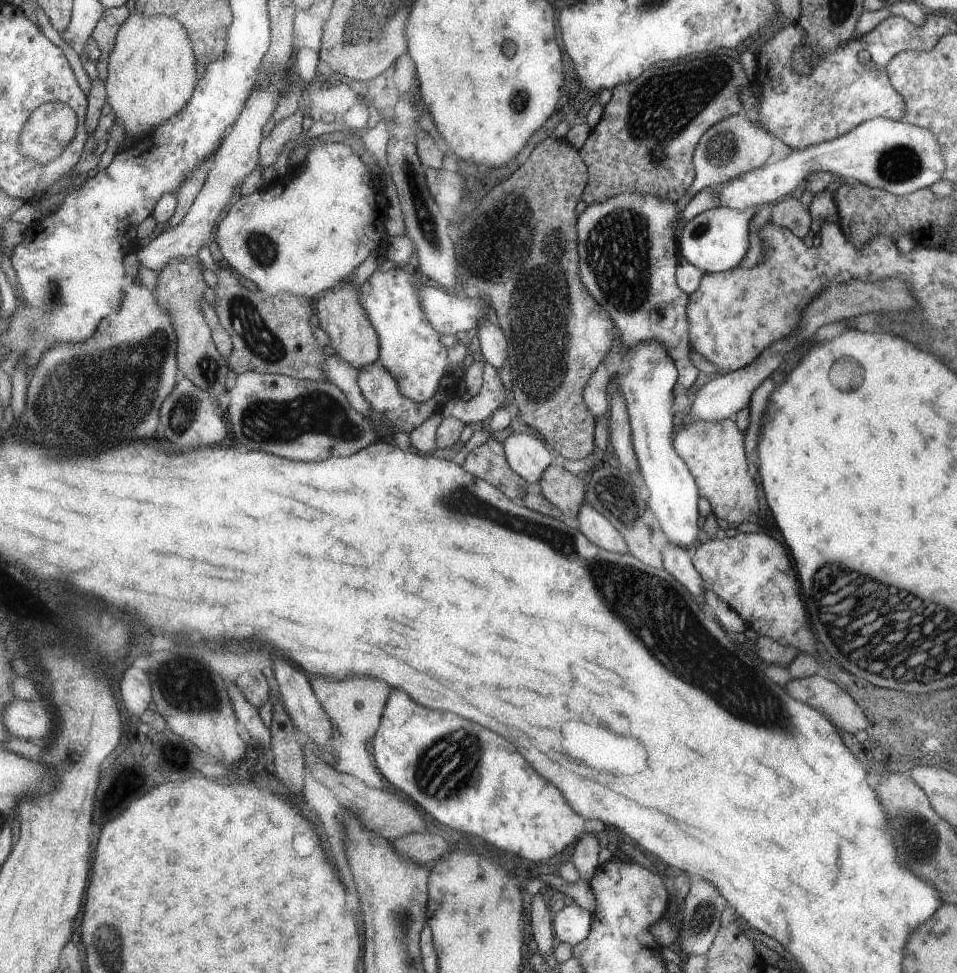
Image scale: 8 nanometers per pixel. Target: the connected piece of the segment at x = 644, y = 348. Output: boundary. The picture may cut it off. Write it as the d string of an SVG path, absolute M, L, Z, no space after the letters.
M658 341L640 343L624 353L624 364L629 365L628 372L611 376L607 386L610 396L620 393L624 398L631 424L631 441L637 461L639 472L646 480L646 486L650 492L649 507L658 519L660 527L668 541L688 550L694 546L698 538L698 509L700 491L699 485L691 474L691 470L679 455L675 446L672 446L672 434L674 434L674 393L679 378L679 371L675 362L669 357L667 350Z

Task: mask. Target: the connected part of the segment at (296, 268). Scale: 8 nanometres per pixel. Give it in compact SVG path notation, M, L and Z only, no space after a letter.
M306 139L304 144L310 145L306 156L304 156L304 161L298 164L290 163L289 168L285 172L285 176L275 180L267 187L260 188L249 196L234 198L230 210L227 210L228 214L226 214L226 218L221 218L219 220L213 238L220 246L224 259L228 261L230 267L236 270L240 276L244 276L244 278L255 282L260 291L265 292L270 296L288 293L310 300L319 294L323 295L338 284L348 281L348 278L352 278L356 268L358 268L370 254L381 256L385 252L385 245L387 244L384 244L384 242L379 239L376 240L374 232L376 230L376 232L382 234L382 230L384 230L383 223L387 218L387 206L386 196L384 196L385 192L378 192L378 196L376 196L376 206L374 206L374 178L370 176L368 168L362 164L362 160L360 160L360 157L355 153L353 148L335 142L316 144L313 143L313 139Z

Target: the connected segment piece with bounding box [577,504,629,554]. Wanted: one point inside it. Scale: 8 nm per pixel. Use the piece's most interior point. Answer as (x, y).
(598, 528)

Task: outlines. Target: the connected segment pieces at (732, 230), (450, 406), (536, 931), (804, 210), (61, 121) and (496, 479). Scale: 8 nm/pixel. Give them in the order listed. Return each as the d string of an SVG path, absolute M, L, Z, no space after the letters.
M758 205L739 211L720 206L693 216L678 236L680 254L703 274L721 273L736 268L748 250L748 224L762 207Z
M486 362L483 368L483 383L479 393L467 402L460 402L458 398L450 400L440 408L444 417L454 417L460 422L479 425L490 414L505 411L507 404L507 390L502 384L498 370Z
M535 894L532 898L532 938L536 939L539 954L546 956L552 954L554 948L554 932L552 932L552 916L546 903L548 895Z
M786 197L772 204L771 209L770 223L786 227L788 230L795 230L795 234L800 235L802 240L808 234L813 218L809 213L809 207L802 205L800 199Z
M44 104L24 128L22 152L42 164L50 164L76 139L79 123L79 115L70 104Z
M494 438L466 454L462 466L466 472L489 482L515 502L534 490L532 484L512 470L504 445Z

